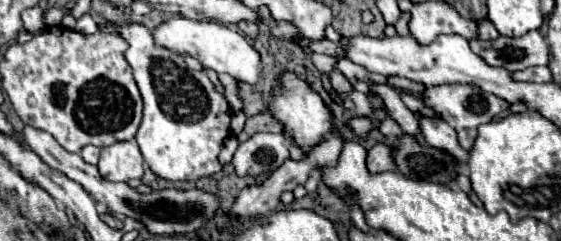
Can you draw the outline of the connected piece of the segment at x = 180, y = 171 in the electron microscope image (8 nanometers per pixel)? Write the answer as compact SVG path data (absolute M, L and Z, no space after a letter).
M106 22L98 28L114 30L128 42L124 58L134 70L134 80L144 100L144 118L138 128L136 142L150 170L172 182L196 182L202 176L220 172L222 166L218 162L218 152L222 142L230 136L232 118L224 94L216 90L204 72L188 68L178 54L158 46L152 38L152 30L144 24L128 22L120 26Z

